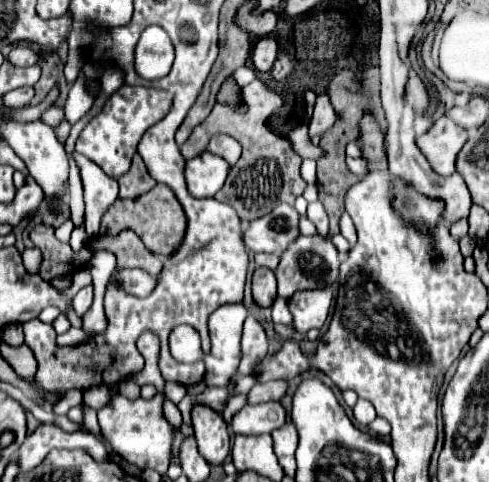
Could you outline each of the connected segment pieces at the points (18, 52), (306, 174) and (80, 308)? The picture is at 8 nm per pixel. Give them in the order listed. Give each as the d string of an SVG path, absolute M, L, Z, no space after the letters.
M17 46L11 50L7 59L16 67L26 67L36 65L42 59L42 53L28 47Z
M303 159L300 171L301 176L305 181L317 182L316 161L314 161L313 159Z
M92 285L80 289L80 291L74 295L72 305L74 305L74 309L76 309L78 315L84 315L84 313L90 309L90 305L92 305Z

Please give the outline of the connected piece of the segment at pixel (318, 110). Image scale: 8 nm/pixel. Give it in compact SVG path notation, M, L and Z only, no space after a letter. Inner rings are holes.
M318 95L314 105L314 111L311 118L309 136L310 139L315 136L321 136L325 131L328 131L336 121L336 111L330 103L328 95Z

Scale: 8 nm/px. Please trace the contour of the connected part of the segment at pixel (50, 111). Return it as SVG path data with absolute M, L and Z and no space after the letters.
M52 105L52 107L48 107L48 109L40 115L40 119L42 119L42 123L50 125L52 129L56 129L56 127L66 119L66 117L64 117L64 107Z

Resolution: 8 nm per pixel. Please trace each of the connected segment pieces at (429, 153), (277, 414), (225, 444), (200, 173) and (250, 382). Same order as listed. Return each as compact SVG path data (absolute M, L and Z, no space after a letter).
M440 117L428 133L416 139L416 145L432 163L436 173L452 175L456 169L456 157L466 141L468 133L464 127L448 117Z
M262 403L256 407L244 407L232 417L232 431L240 435L272 433L286 423L286 411L282 403Z
M196 403L192 407L192 427L202 457L210 465L222 465L230 453L228 425L222 415L206 405Z
M204 151L198 157L188 159L184 175L186 175L190 195L214 197L222 189L228 171L230 171L230 165L222 157L210 151Z
M250 373L250 375L246 375L246 377L238 377L238 383L236 383L236 389L230 393L232 397L234 395L240 395L240 393L248 393L254 385L256 385L256 373Z

